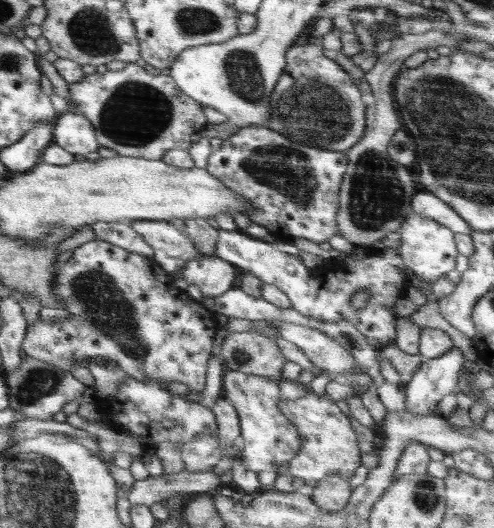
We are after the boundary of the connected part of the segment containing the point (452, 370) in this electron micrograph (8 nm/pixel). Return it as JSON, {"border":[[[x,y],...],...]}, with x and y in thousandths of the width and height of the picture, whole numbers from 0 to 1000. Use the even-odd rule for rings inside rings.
{"border":[[[917,655],[907,665],[901,665],[901,670],[852,688],[830,720],[814,729],[814,741],[820,746],[820,775],[848,788],[877,784],[897,750],[925,739],[929,705],[941,693],[941,686],[933,657]]]}

